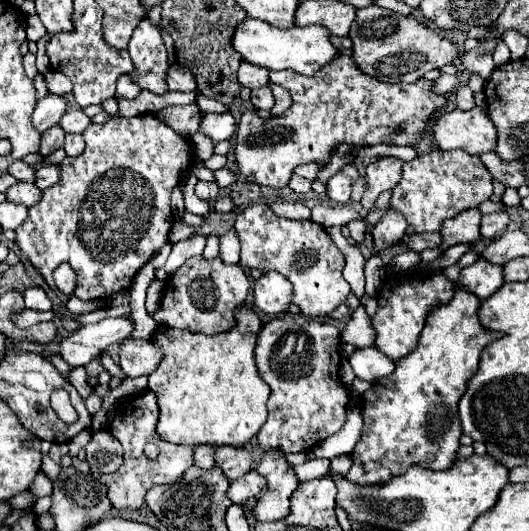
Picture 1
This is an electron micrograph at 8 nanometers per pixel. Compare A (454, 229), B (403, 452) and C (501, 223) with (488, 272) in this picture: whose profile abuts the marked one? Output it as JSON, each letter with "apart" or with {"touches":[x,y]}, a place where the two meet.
{"A":"apart","B":{"touches":[470,291]},"C":"apart"}

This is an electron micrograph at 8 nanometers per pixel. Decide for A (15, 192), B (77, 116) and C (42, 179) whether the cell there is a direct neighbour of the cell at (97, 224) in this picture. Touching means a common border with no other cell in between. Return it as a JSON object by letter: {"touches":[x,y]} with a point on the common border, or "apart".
{"A":{"touches":[39,201]},"B":{"touches":[86,127]},"C":{"touches":[57,180]}}

